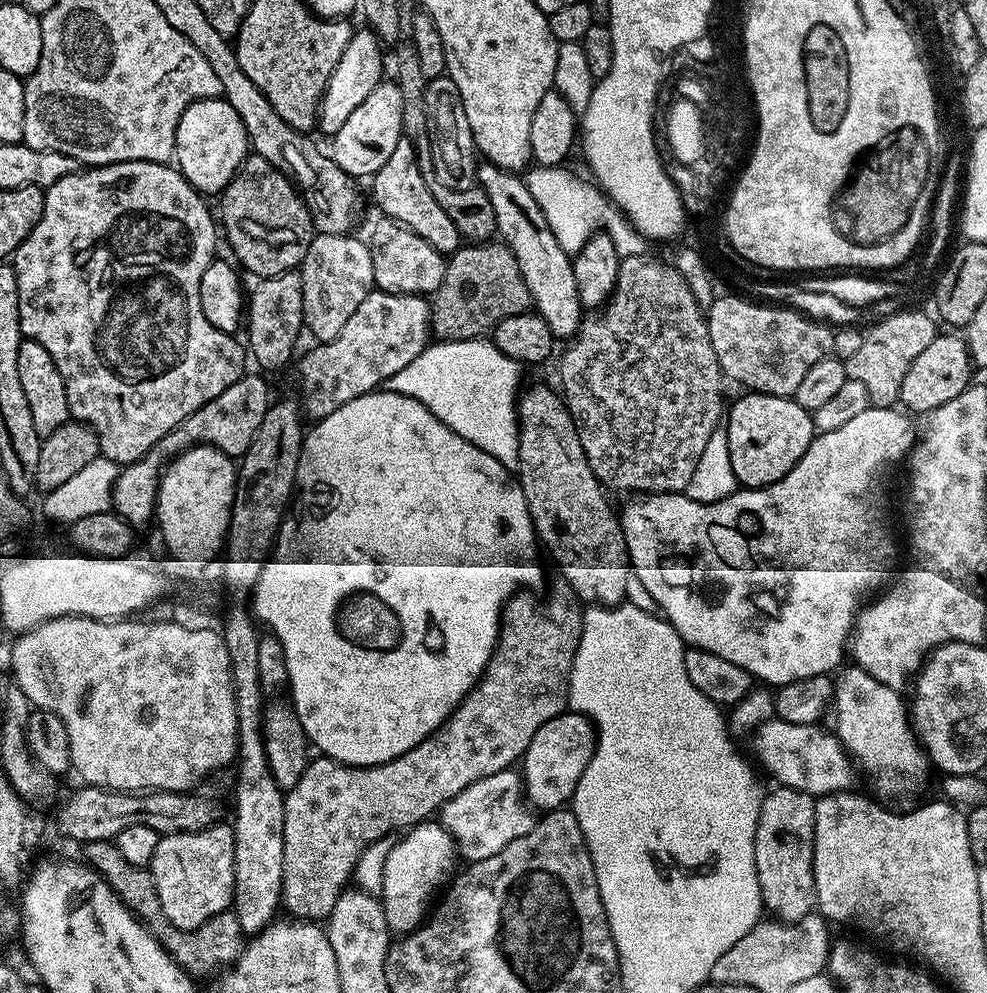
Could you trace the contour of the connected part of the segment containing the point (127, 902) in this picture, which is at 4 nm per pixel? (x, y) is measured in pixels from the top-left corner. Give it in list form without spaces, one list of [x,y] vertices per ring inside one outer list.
[[[99,840],[84,844],[83,859],[88,867],[93,868],[115,892],[123,904],[132,911],[137,920],[143,922],[148,931],[163,944],[168,955],[193,977],[208,976],[219,973],[236,963],[244,950],[246,937],[242,926],[238,926],[235,911],[229,910],[210,918],[202,926],[194,930],[182,930],[174,926],[166,918],[162,906],[158,902],[158,890],[154,886],[151,871],[145,866],[134,866],[134,862],[126,862],[126,857],[118,850],[115,842]]]

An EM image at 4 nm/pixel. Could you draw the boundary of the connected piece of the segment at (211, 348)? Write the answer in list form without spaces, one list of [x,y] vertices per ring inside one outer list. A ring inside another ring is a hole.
[[[123,160],[117,164],[101,164],[87,170],[77,170],[47,188],[42,218],[38,218],[38,226],[30,230],[26,242],[18,246],[16,255],[10,260],[18,278],[18,314],[22,334],[46,348],[62,376],[62,382],[65,383],[71,419],[92,428],[98,438],[100,454],[110,458],[118,466],[141,460],[162,438],[166,438],[166,434],[170,434],[170,430],[174,430],[183,420],[190,418],[194,410],[218,398],[222,390],[234,386],[234,382],[238,382],[246,372],[245,345],[241,341],[239,344],[235,335],[210,326],[210,322],[206,322],[206,314],[202,314],[202,302],[198,298],[202,274],[206,271],[206,266],[210,266],[210,262],[218,256],[216,252],[218,220],[213,209],[211,212],[204,200],[207,199],[197,192],[196,187],[182,175],[179,168],[171,163],[155,164],[145,160]]]

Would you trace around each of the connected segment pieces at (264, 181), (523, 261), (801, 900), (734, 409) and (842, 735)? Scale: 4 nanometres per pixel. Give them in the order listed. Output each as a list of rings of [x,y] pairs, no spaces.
[[[250,154],[242,162],[240,171],[236,177],[219,193],[220,212],[218,208],[218,220],[222,225],[222,232],[228,235],[228,244],[232,247],[235,263],[245,273],[253,272],[256,278],[280,276],[283,272],[291,272],[299,269],[304,263],[308,247],[314,235],[312,226],[312,213],[304,203],[303,195],[285,173],[281,172],[266,158]]]
[[[481,163],[476,169],[476,179],[486,198],[490,198],[490,206],[494,206],[497,233],[514,254],[514,262],[518,262],[518,270],[526,282],[536,315],[550,326],[553,337],[575,336],[580,329],[582,305],[578,285],[574,283],[572,256],[558,246],[558,238],[554,238],[546,214],[542,214],[542,206],[538,206],[534,194],[530,194],[527,183],[517,173],[507,172],[505,168]]]
[[[783,786],[765,795],[756,819],[754,862],[758,870],[760,898],[765,909],[781,922],[800,920],[816,908],[814,886],[814,830],[816,800],[810,794]]]
[[[745,391],[736,401],[731,401],[726,412],[726,431],[730,446],[730,466],[734,466],[737,485],[746,488],[768,488],[782,478],[807,452],[814,439],[812,413],[807,412],[795,399],[771,396],[765,392]]]
[[[855,666],[846,668],[834,680],[836,735],[848,755],[876,779],[877,786],[886,795],[900,796],[903,792],[914,791],[916,784],[923,782],[924,775],[930,769],[930,761],[912,730],[909,709],[905,701],[904,704],[900,701],[901,693],[878,682],[878,678],[866,670]]]

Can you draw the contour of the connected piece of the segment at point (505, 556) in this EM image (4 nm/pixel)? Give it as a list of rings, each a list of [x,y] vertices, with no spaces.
[[[387,390],[362,394],[350,401],[348,407],[334,410],[334,414],[322,418],[307,429],[304,437],[304,449],[300,452],[300,465],[296,471],[296,488],[298,489],[298,499],[291,505],[290,514],[285,515],[284,519],[280,521],[280,530],[274,545],[274,555],[264,561],[262,574],[250,593],[250,601],[252,600],[250,608],[255,619],[271,635],[276,636],[278,642],[282,642],[282,650],[286,650],[286,670],[288,671],[290,696],[292,692],[290,703],[296,709],[298,722],[302,722],[302,730],[308,735],[309,741],[315,747],[317,744],[320,747],[319,751],[331,760],[341,760],[344,764],[353,764],[355,768],[369,768],[375,764],[385,764],[410,750],[414,750],[414,746],[418,746],[436,729],[441,728],[448,721],[448,717],[452,715],[454,709],[468,697],[468,692],[484,675],[484,667],[490,662],[492,651],[496,648],[496,639],[500,637],[500,614],[508,597],[516,595],[521,590],[536,590],[536,587],[544,580],[544,568],[536,561],[536,544],[538,548],[536,528],[532,525],[530,510],[526,506],[526,498],[524,491],[520,489],[519,479],[510,474],[509,469],[505,468],[502,462],[498,462],[498,458],[486,454],[486,450],[482,450],[478,446],[466,442],[466,438],[454,434],[454,430],[450,430],[450,426],[446,426],[437,416],[430,414],[430,410],[426,406],[422,406],[422,402]]]

